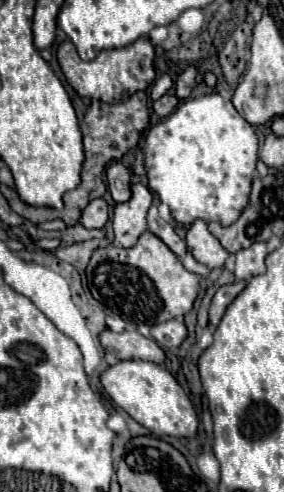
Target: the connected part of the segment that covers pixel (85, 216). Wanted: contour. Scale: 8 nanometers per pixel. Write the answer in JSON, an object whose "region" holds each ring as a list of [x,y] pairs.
{"region":[[[95,199],[85,207],[85,213],[81,213],[79,223],[87,229],[103,229],[109,217],[109,207],[103,199]]]}

